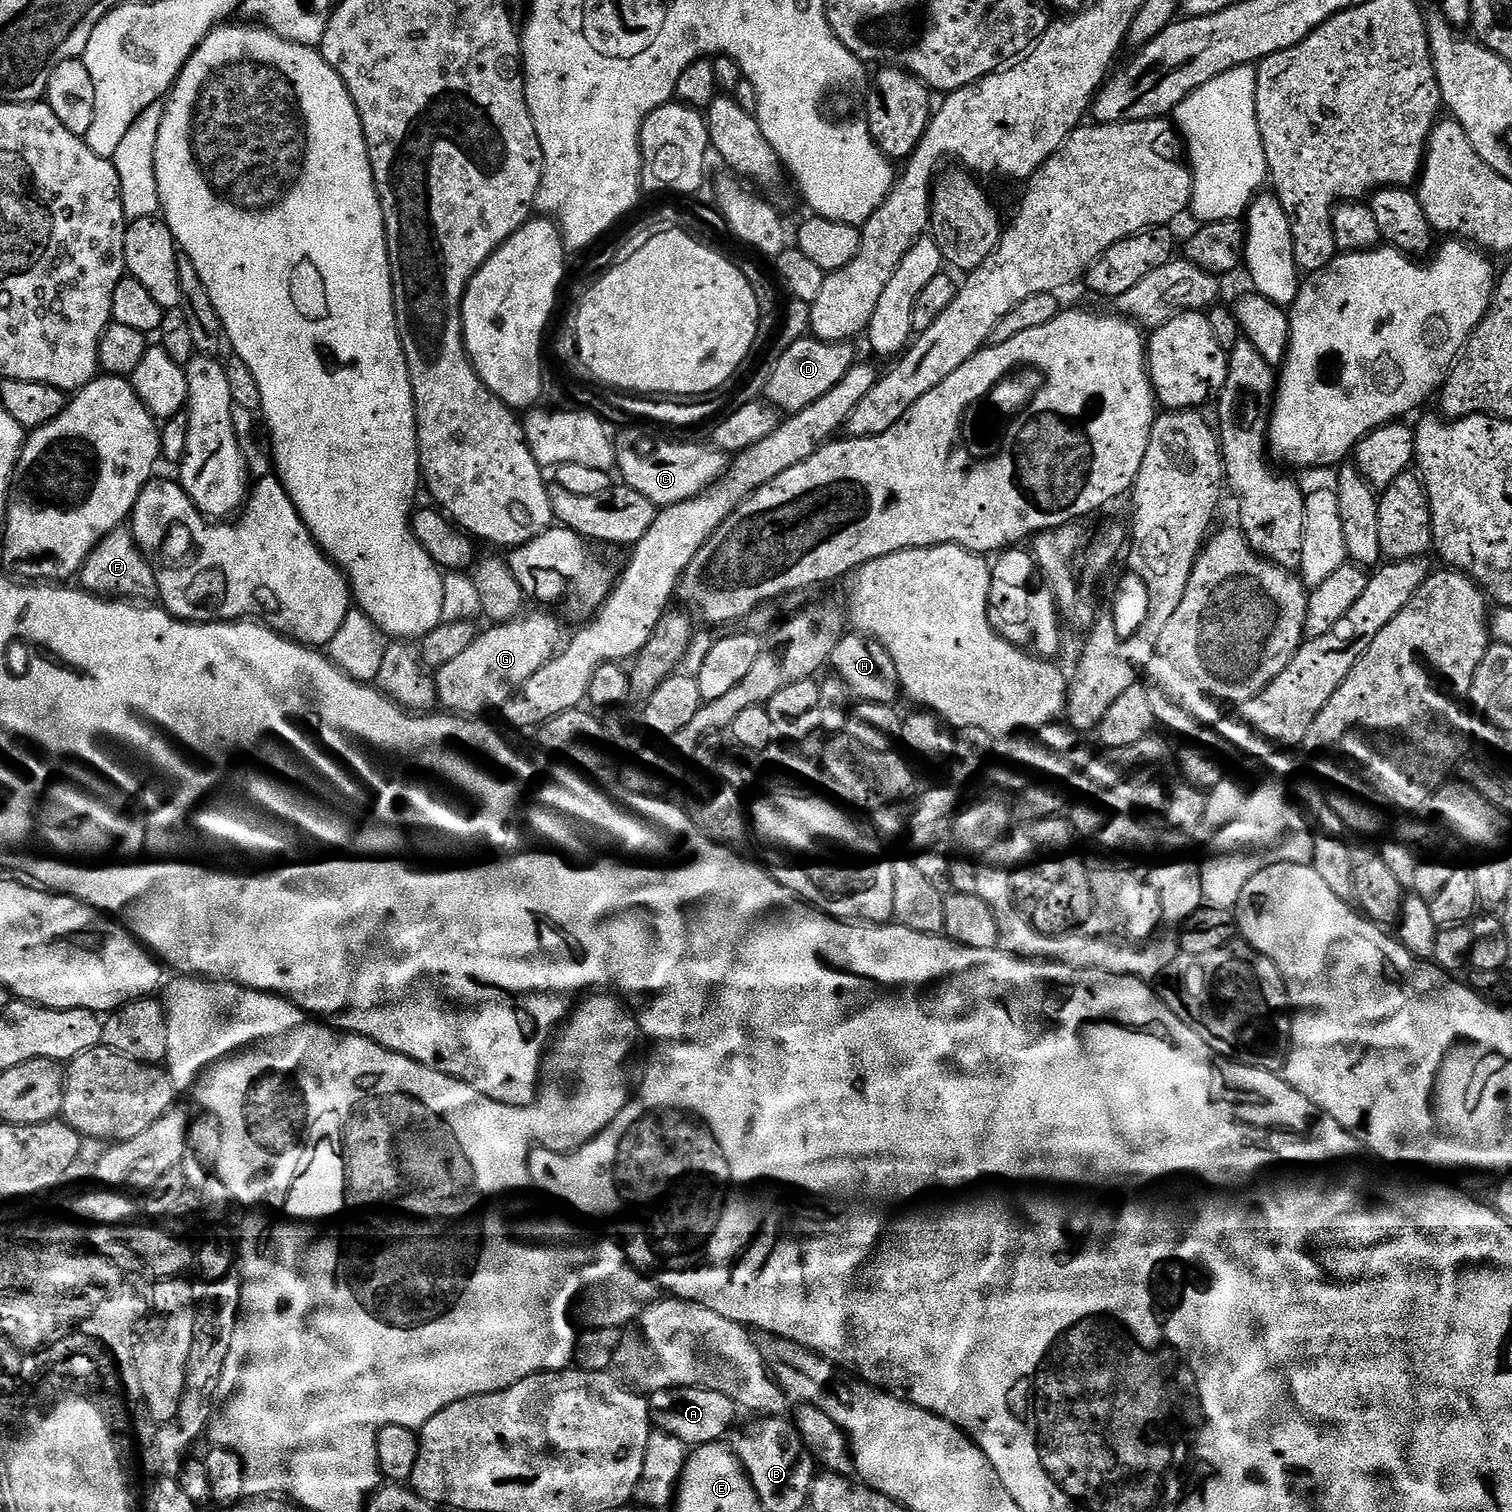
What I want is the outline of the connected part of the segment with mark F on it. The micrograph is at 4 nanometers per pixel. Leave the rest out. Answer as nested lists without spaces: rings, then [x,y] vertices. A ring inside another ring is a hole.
[[[121,526],[107,532],[90,550],[78,573],[78,584],[85,592],[105,598],[135,598],[152,602],[158,596],[158,582],[152,564],[127,527]],[[80,580],[80,581],[79,581]]]

